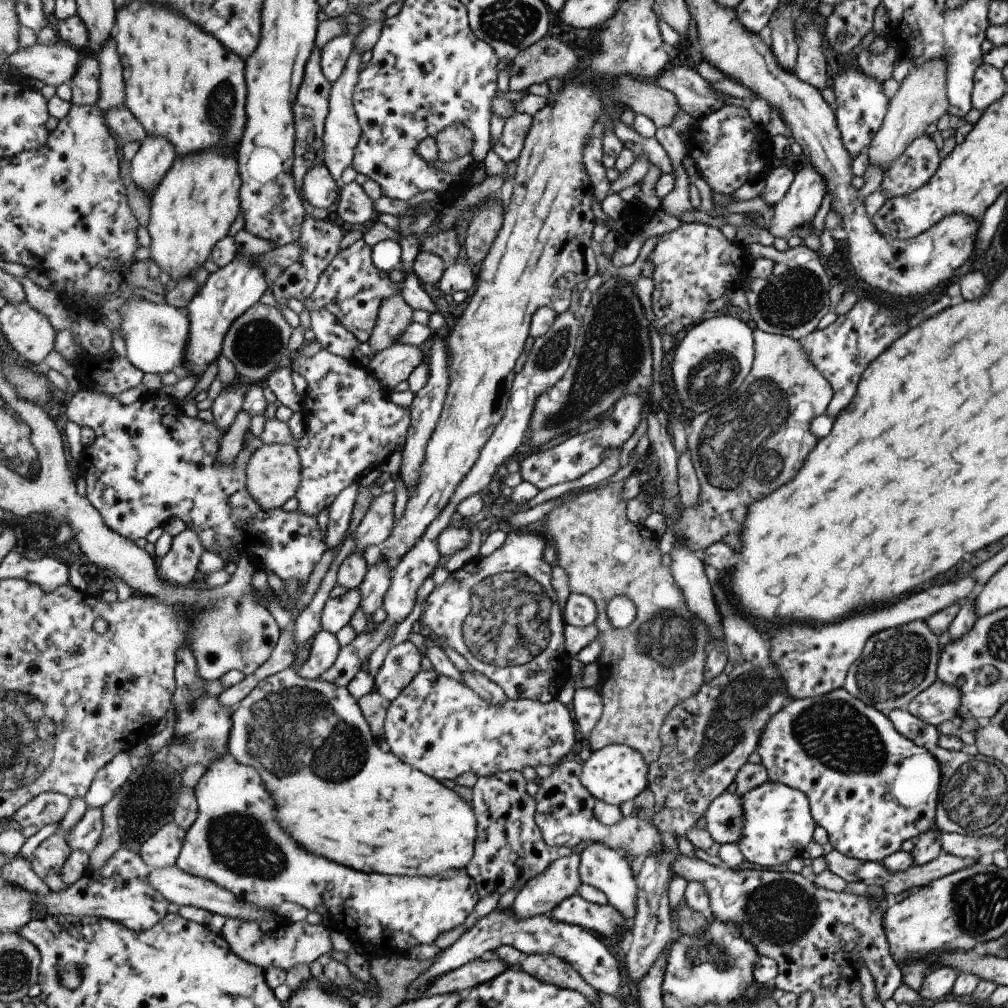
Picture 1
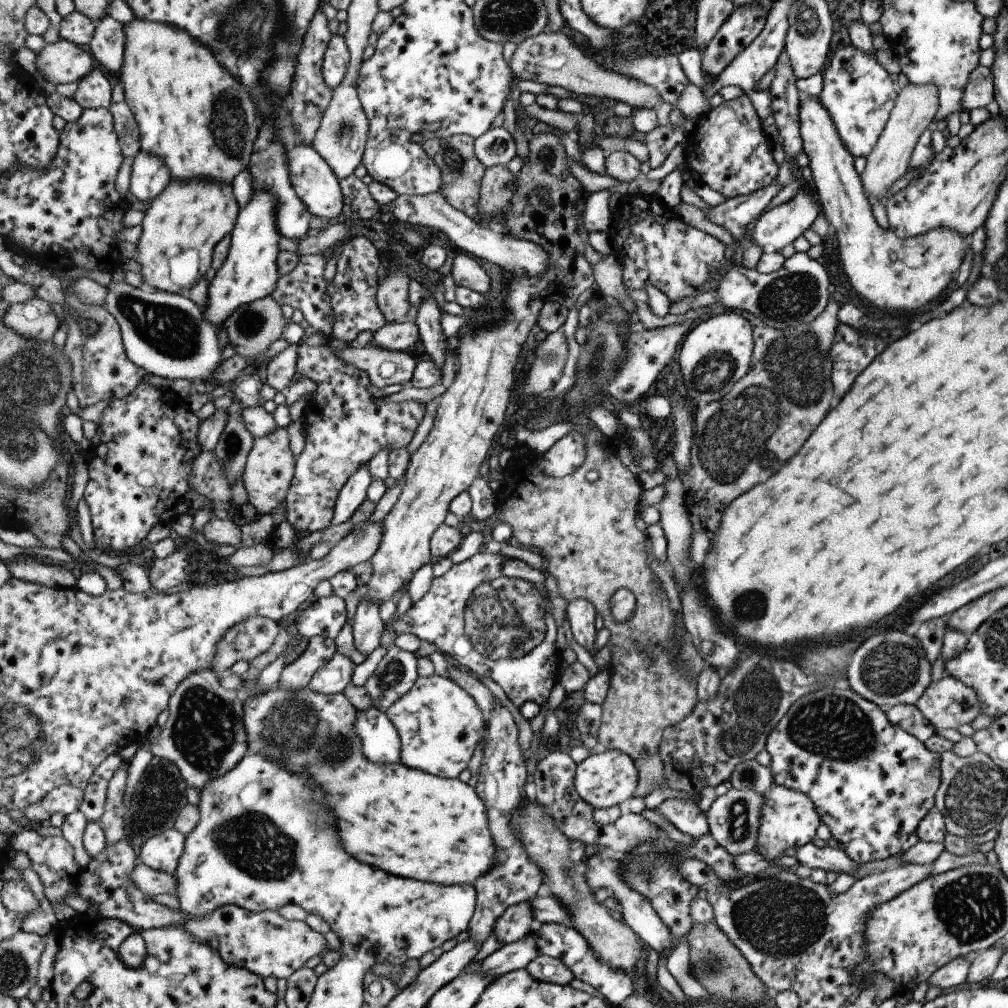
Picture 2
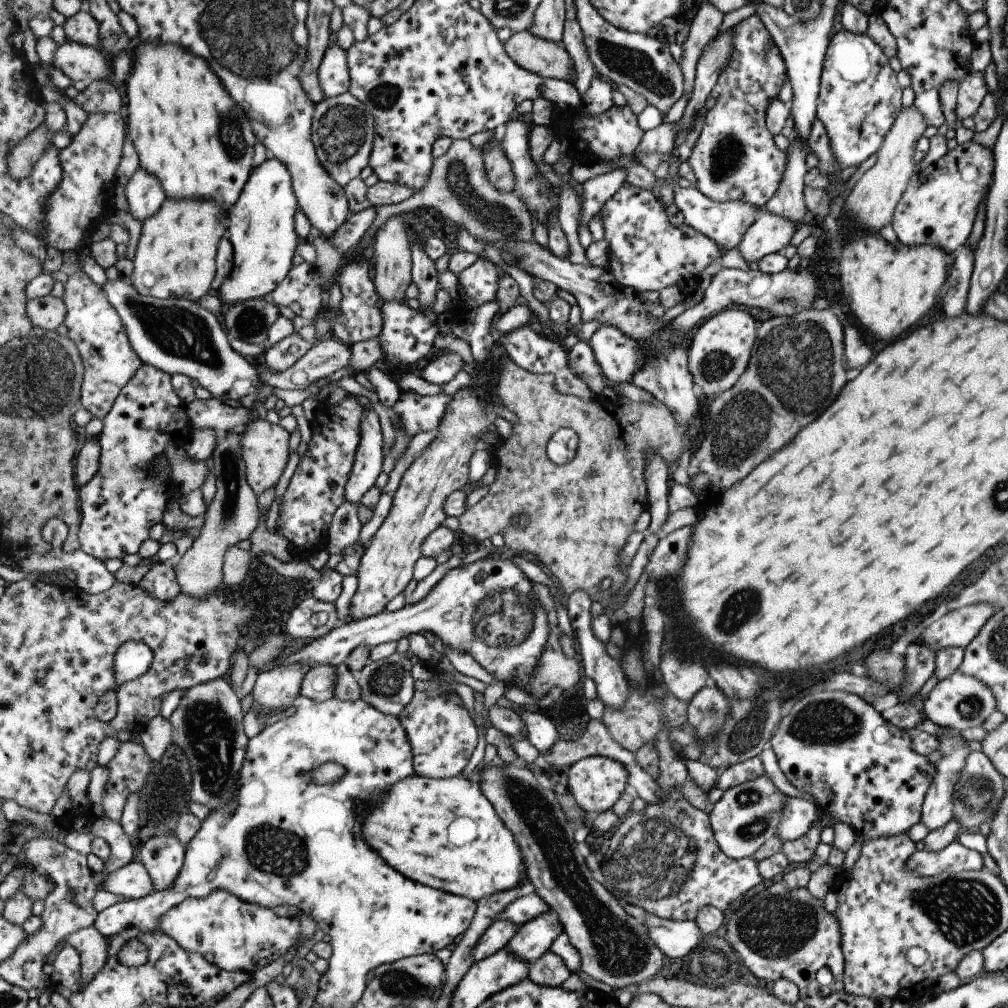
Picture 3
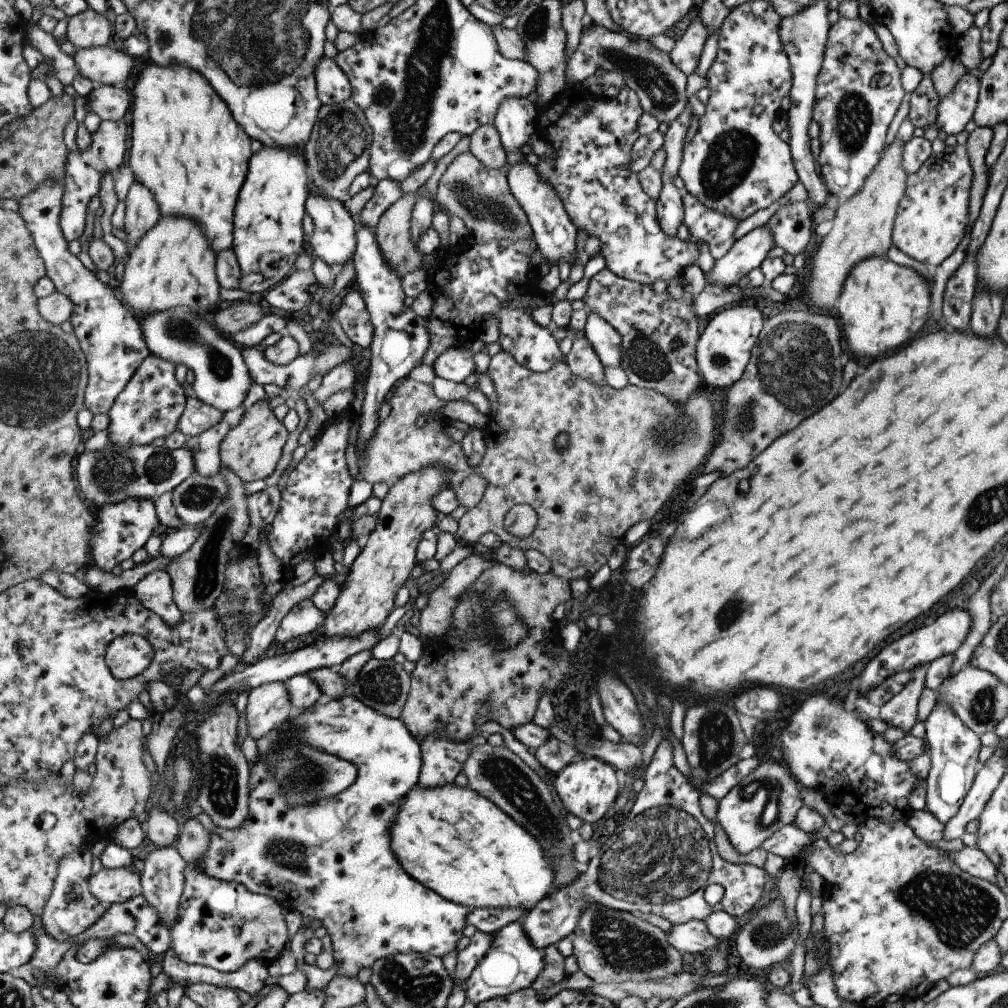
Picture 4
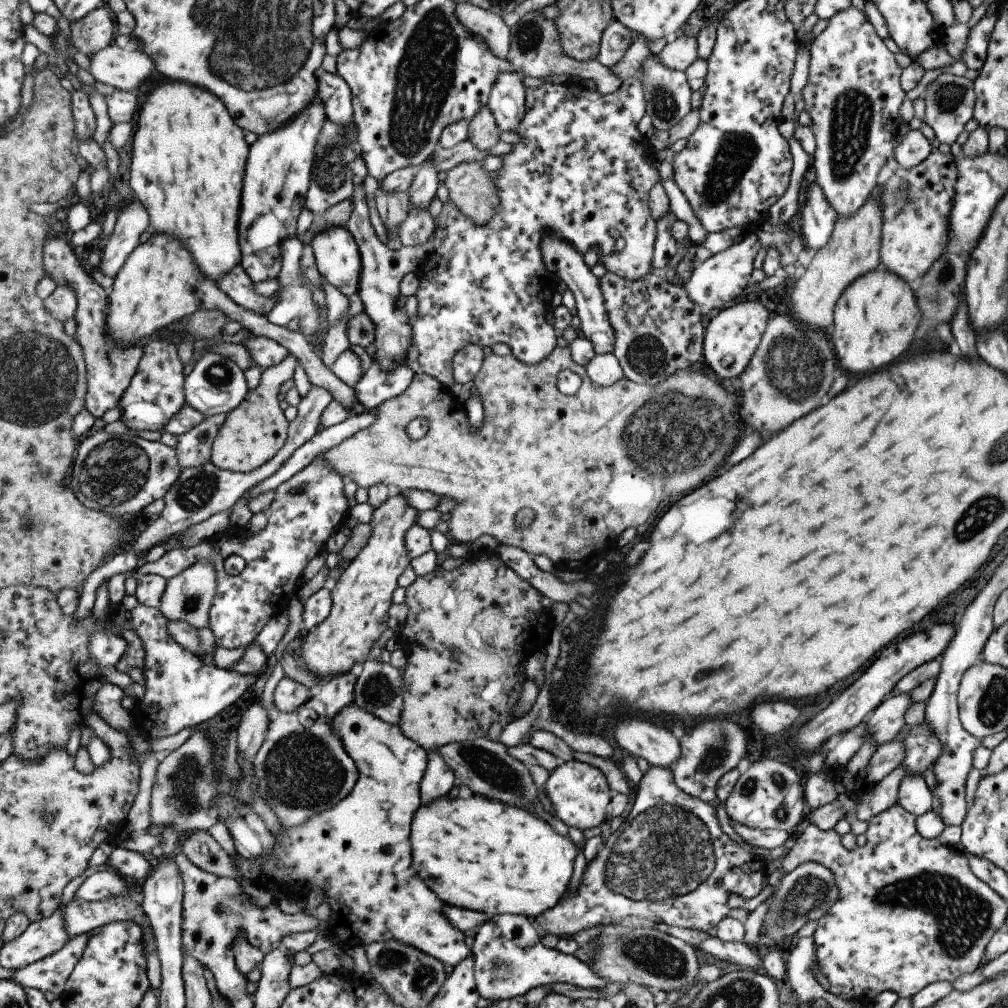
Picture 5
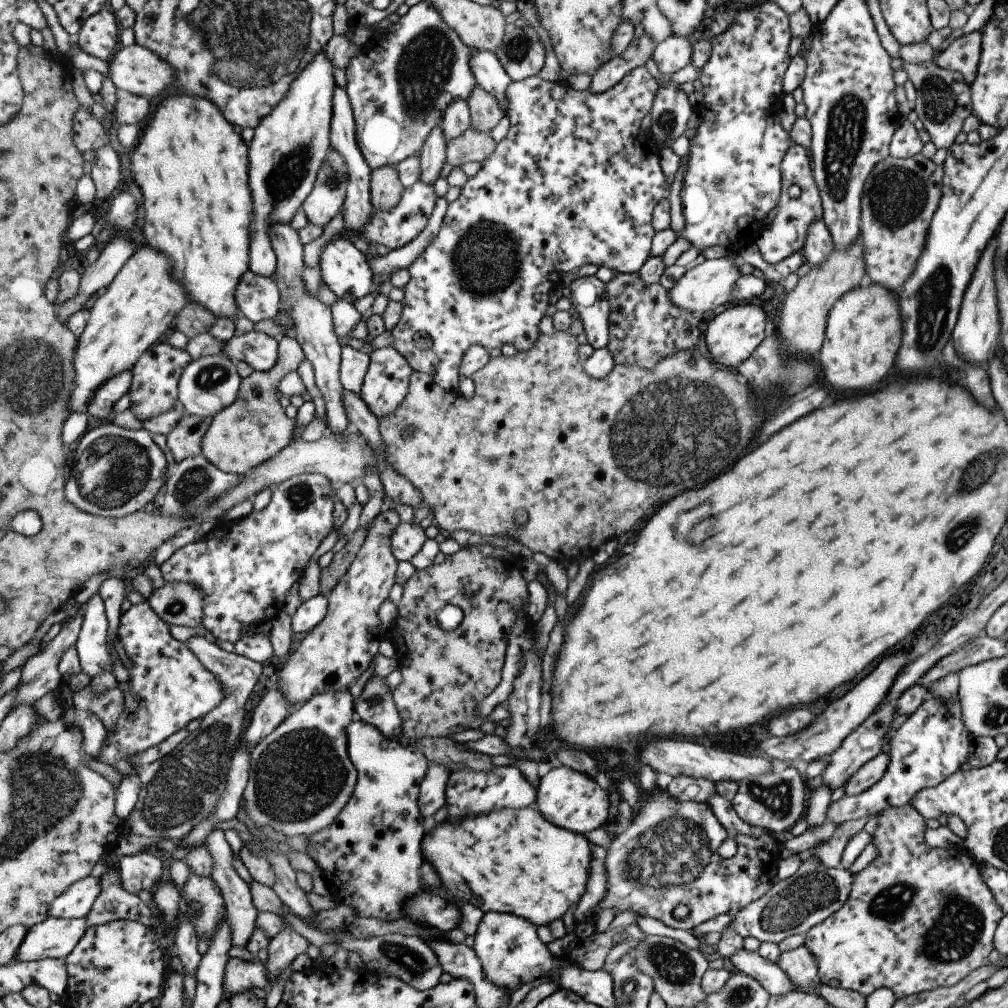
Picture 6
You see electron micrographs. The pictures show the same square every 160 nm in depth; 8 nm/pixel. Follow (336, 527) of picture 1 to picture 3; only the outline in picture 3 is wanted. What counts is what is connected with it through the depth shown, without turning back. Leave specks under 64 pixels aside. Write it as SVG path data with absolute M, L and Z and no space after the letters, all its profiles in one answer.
M370 404L366 406L363 416L363 441L359 444L351 472L350 483L347 484L346 500L360 504L363 494L375 487L377 476L383 473L385 438L383 435L381 416Z

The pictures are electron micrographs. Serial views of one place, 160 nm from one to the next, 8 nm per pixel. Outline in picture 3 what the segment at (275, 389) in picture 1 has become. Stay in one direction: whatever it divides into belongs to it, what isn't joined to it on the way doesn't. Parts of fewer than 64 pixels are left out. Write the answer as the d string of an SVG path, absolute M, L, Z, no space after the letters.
M295 315L293 318L295 332L274 344L271 349L267 349L262 354L268 368L271 368L273 372L286 372L313 348L315 342L309 343L307 340L303 340L302 333L299 332L300 335L298 334L301 327L309 323L307 319Z

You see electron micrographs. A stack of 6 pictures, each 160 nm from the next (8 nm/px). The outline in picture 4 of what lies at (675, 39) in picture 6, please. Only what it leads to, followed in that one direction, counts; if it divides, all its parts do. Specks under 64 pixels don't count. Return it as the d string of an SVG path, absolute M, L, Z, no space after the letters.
M698 16L687 26L681 38L674 42L668 53L671 63L686 76L697 68L698 59L706 42L707 30Z

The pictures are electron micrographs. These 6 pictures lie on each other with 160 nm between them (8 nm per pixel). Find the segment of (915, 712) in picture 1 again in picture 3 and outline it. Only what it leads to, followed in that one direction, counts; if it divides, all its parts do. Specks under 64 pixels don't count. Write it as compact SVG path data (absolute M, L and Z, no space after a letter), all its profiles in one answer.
M960 671L953 672L945 679L938 681L927 698L923 700L923 714L932 723L957 731L981 727L981 724L996 711L993 692L975 676L966 676Z

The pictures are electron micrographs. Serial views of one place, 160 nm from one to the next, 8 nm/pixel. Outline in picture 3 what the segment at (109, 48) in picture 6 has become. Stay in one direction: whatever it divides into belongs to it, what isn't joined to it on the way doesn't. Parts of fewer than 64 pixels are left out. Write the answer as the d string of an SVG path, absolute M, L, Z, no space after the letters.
M87 7L75 16L67 17L63 26L69 41L92 48L100 47L102 26L99 25Z

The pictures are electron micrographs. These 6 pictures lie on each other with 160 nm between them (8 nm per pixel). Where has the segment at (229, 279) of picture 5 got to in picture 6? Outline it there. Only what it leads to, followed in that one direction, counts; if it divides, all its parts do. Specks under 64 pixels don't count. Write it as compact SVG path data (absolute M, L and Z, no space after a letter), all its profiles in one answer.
M249 270L242 276L237 288L241 315L253 323L265 318L275 319L282 311L282 296L276 281Z

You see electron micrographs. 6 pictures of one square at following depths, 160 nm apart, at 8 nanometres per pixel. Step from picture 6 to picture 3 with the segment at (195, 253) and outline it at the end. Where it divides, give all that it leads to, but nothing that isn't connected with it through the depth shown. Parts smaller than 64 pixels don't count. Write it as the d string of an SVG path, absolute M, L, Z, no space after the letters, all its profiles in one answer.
M141 43L131 68L125 83L128 97L125 115L128 133L139 154L140 167L161 180L166 197L177 200L213 198L225 206L223 210L227 210L229 215L254 171L253 156L259 140L250 117L243 112L237 100L233 100L207 60L181 48L179 44Z

